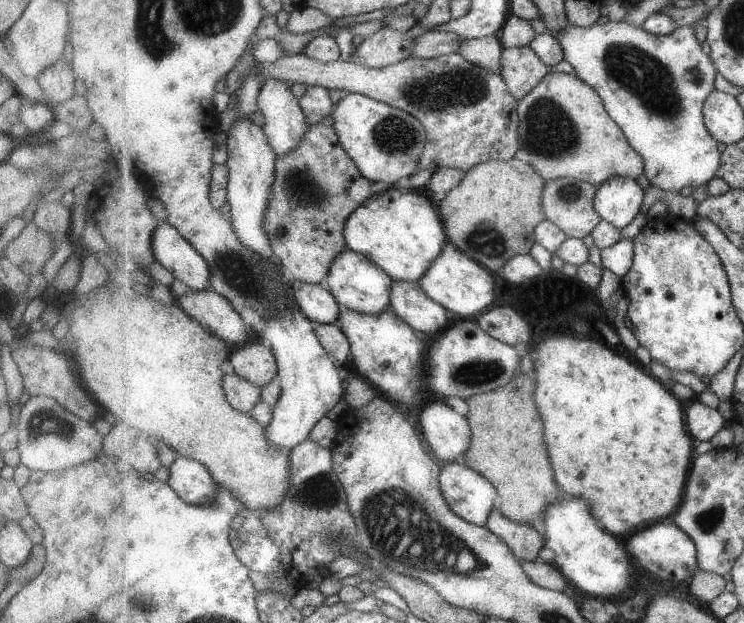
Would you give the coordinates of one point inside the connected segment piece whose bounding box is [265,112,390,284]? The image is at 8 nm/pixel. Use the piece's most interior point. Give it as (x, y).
(317, 187)

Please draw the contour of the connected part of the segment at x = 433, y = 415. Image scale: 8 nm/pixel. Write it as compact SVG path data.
M432 399L421 409L419 420L431 452L443 464L463 461L463 454L473 440L473 431L465 415L461 416L447 404Z

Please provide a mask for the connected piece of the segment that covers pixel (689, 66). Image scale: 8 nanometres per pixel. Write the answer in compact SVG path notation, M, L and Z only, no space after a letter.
M623 20L619 22L608 21L602 25L595 23L588 27L569 26L567 30L563 30L563 32L557 36L565 52L565 60L573 66L579 78L589 83L589 86L592 86L601 95L601 98L604 99L606 110L611 115L611 118L624 130L629 143L632 143L633 148L645 159L644 174L649 180L649 183L652 186L661 188L661 190L677 191L682 188L689 188L689 186L693 189L703 186L717 177L717 170L719 170L719 166L721 166L722 153L721 150L719 150L719 141L707 130L704 119L705 101L707 101L709 94L712 94L714 90L713 84L715 78L717 78L718 70L710 54L703 52L701 44L699 40L697 40L697 36L695 36L695 27L693 24L688 26L684 25L677 28L677 30L671 34L657 36L656 34L646 31L643 27L638 27Z

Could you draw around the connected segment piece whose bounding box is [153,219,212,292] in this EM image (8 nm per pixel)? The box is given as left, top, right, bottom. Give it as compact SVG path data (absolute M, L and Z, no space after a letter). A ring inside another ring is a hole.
M161 219L153 236L153 252L158 264L173 273L188 289L209 290L211 269L205 257L177 230Z

